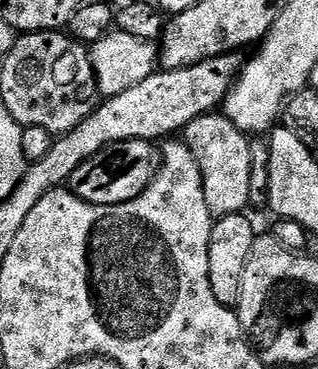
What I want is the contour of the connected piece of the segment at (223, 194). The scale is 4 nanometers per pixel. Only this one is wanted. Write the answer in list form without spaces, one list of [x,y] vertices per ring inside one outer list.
[[[207,114],[196,118],[184,130],[184,142],[200,166],[204,198],[211,216],[236,216],[251,207],[249,191],[252,177],[251,137],[238,129],[225,114]]]

